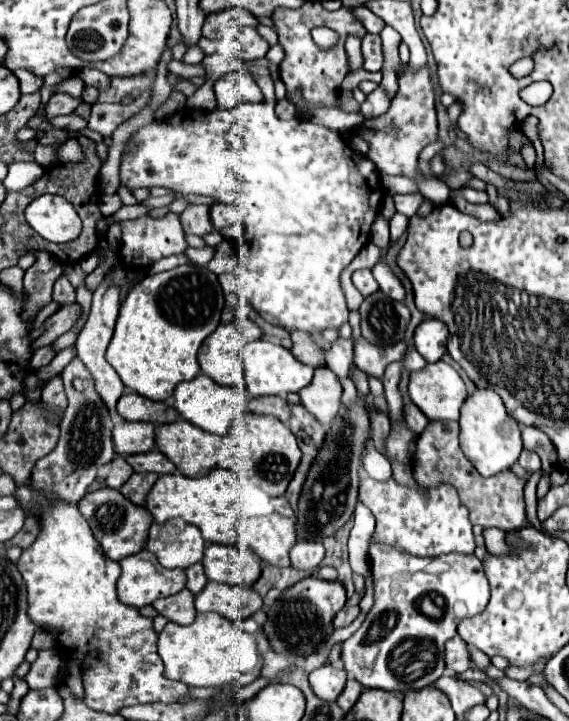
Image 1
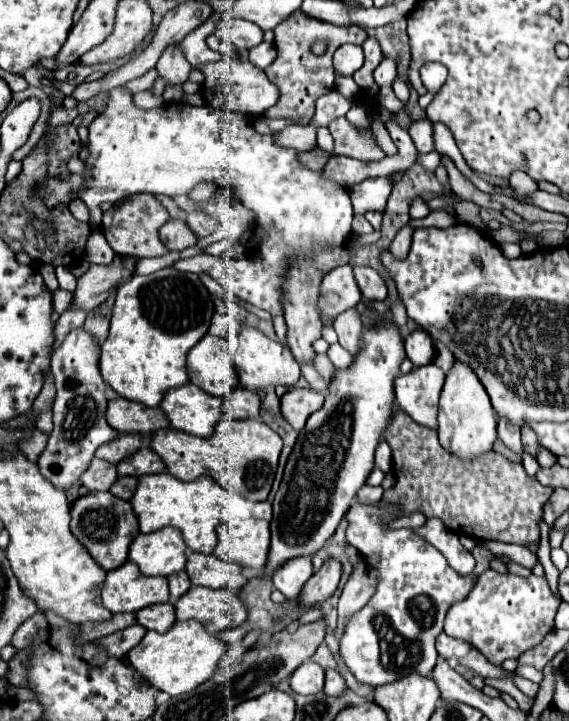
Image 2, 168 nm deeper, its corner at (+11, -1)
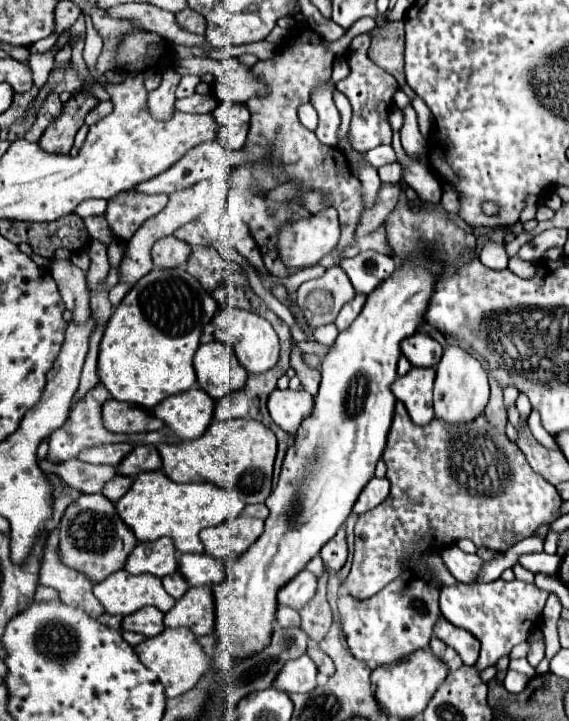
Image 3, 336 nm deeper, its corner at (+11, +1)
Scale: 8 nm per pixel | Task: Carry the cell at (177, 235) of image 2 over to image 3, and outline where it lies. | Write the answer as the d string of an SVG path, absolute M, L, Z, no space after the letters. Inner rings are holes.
M165 237L153 245L153 265L159 269L173 269L185 263L191 255L191 247L175 237Z

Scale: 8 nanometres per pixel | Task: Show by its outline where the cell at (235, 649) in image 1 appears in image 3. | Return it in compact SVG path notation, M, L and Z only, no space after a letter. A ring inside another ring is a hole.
M185 627L163 629L159 635L149 637L141 645L137 645L135 653L141 657L141 661L147 669L157 673L159 681L165 687L167 697L177 697L177 695L193 689L209 665L209 655L199 647L195 635L189 633L189 629L185 629Z

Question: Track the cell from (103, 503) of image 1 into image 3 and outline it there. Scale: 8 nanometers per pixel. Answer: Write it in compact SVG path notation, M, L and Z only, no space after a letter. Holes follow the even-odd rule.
M79 495L67 509L59 525L59 557L61 563L83 573L91 583L99 583L111 573L123 569L125 557L137 539L133 531L117 517L115 505L103 495Z

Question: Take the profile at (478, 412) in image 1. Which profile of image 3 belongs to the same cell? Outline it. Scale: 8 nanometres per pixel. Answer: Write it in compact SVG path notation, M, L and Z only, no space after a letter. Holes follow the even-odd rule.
M447 345L443 349L443 357L437 365L437 377L435 377L435 417L443 419L447 423L465 423L473 421L485 411L485 405L489 401L489 381L483 365L465 349L457 345Z

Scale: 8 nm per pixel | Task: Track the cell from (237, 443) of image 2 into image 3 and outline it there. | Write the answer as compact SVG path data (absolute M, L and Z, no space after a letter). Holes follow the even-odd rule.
M213 421L205 435L195 441L179 445L161 443L157 449L163 459L163 473L175 483L213 483L219 489L235 491L243 503L263 503L271 495L277 439L259 421Z

